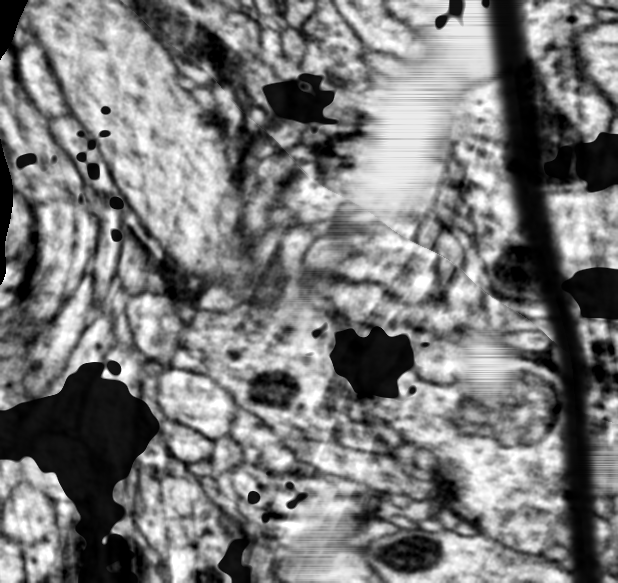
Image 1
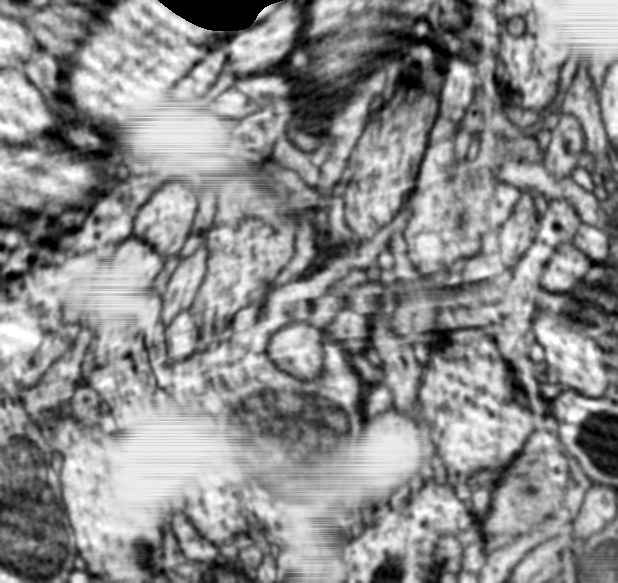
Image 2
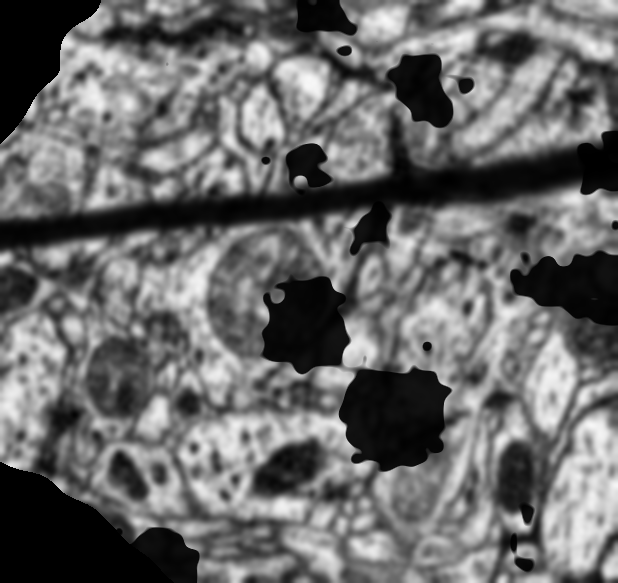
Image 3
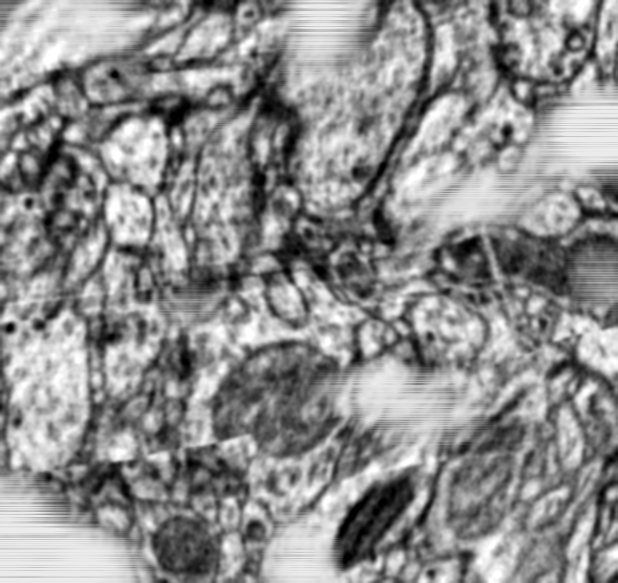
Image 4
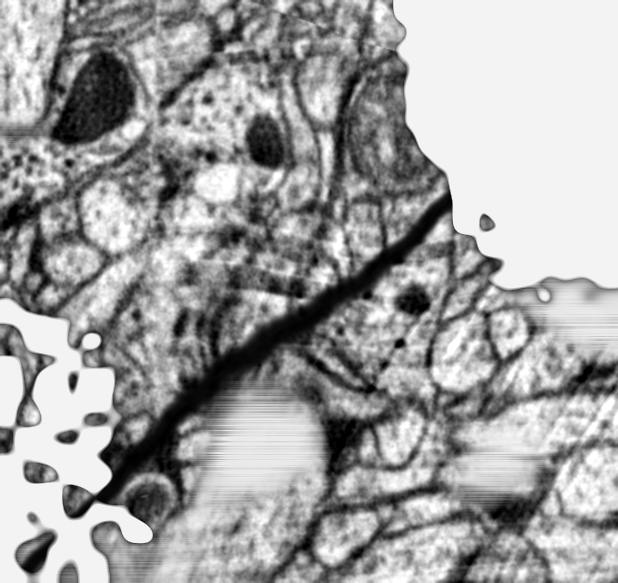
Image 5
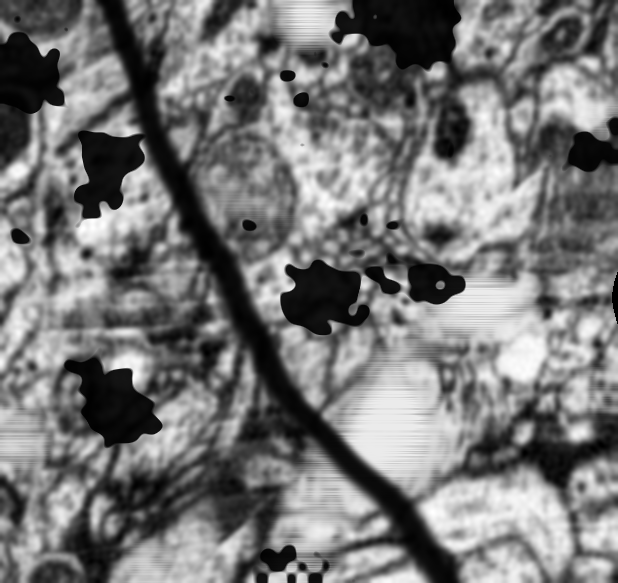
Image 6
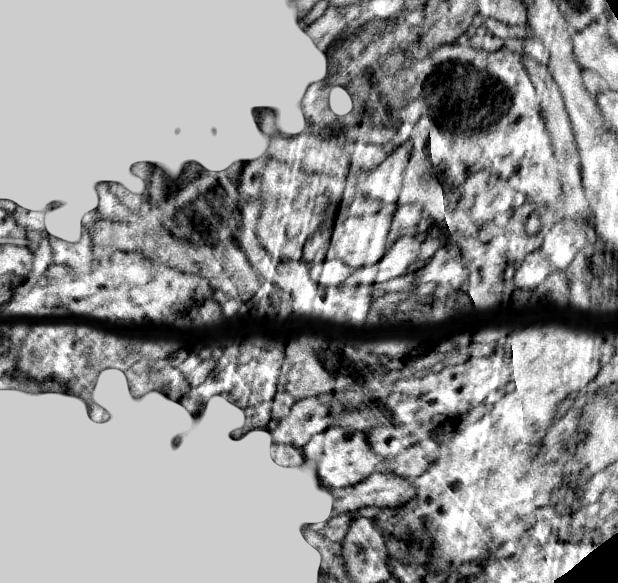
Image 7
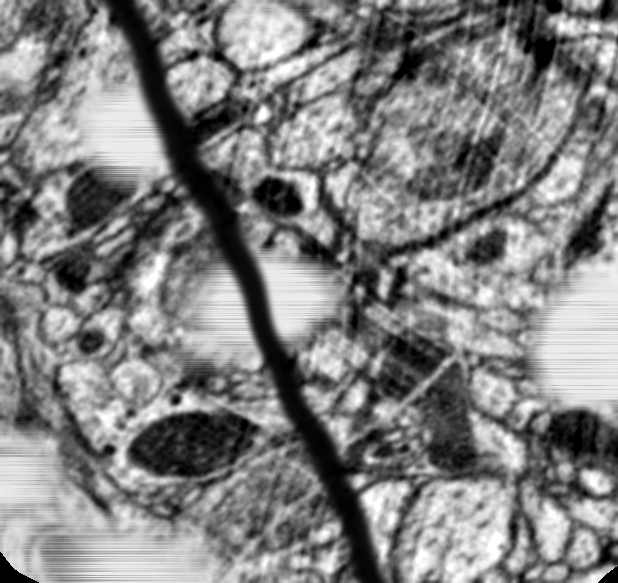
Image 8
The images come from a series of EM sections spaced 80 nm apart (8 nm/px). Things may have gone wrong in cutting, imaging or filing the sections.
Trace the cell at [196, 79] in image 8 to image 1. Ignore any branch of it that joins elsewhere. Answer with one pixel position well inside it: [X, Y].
[186, 447]

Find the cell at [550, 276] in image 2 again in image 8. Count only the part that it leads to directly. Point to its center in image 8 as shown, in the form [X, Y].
[495, 395]

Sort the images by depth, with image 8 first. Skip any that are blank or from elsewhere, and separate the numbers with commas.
8, 7, 4, 3, 2, 6, 5, 1

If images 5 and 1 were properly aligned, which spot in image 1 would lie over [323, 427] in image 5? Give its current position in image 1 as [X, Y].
[187, 249]

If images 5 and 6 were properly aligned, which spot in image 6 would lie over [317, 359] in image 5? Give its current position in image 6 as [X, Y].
[254, 430]

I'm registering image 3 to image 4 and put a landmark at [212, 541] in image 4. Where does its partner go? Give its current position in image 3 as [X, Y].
[146, 383]

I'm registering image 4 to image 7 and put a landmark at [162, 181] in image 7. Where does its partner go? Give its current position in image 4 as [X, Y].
[507, 234]

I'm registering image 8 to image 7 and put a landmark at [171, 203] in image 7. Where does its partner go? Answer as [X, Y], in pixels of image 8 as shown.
[444, 367]

